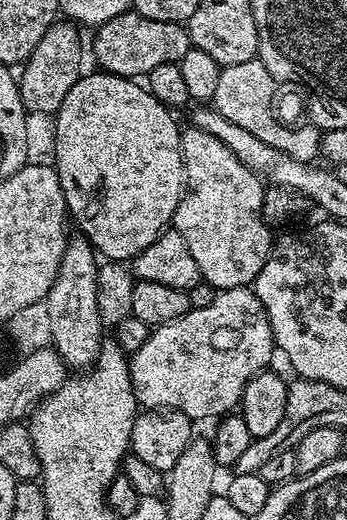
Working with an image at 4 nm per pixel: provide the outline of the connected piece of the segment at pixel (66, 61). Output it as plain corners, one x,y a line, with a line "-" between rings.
54,22
40,39
39,44
24,61
24,69
20,72
18,80
18,93
22,95
22,104
27,113
50,112
57,113
59,106
68,98
68,90
83,75
82,68
82,36
77,32
79,29
73,23

